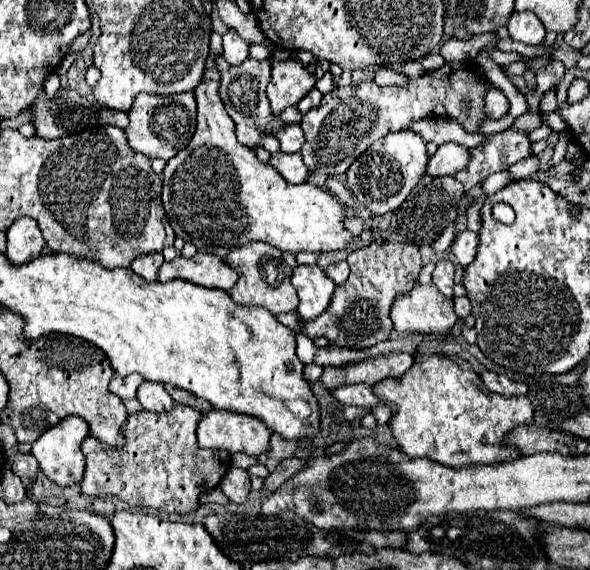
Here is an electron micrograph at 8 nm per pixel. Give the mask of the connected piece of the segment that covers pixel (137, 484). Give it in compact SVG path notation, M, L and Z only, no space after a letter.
M179 405L167 413L139 411L123 423L125 445L109 447L95 437L81 443L85 455L85 473L81 491L93 491L93 497L115 495L131 507L151 507L165 513L193 513L199 507L199 495L217 487L231 465L229 451L197 447L197 421L201 413L193 407Z

